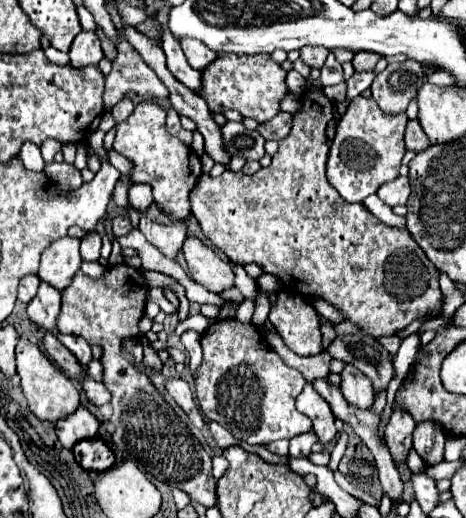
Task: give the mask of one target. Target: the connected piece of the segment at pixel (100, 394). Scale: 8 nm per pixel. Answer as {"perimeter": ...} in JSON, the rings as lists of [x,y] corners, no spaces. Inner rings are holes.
{"perimeter":[[[90,377],[84,379],[82,387],[84,387],[90,403],[94,403],[96,407],[100,407],[100,405],[104,405],[104,403],[110,403],[110,399],[112,399],[110,391],[106,391],[106,387],[104,387],[102,383],[96,383],[96,381],[90,379]]]}

